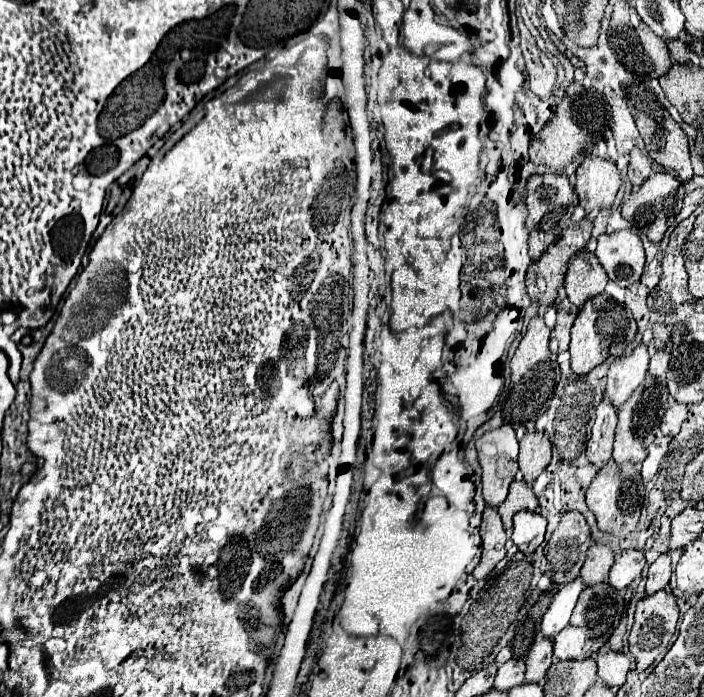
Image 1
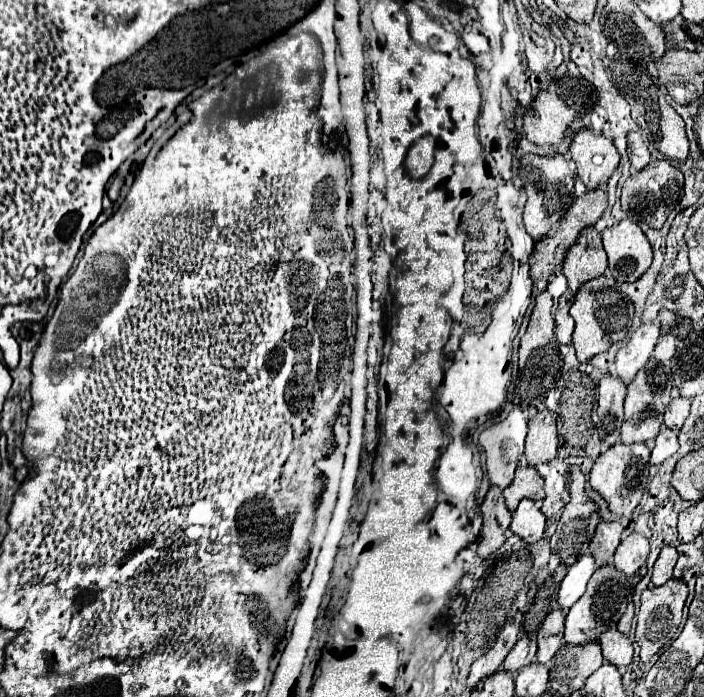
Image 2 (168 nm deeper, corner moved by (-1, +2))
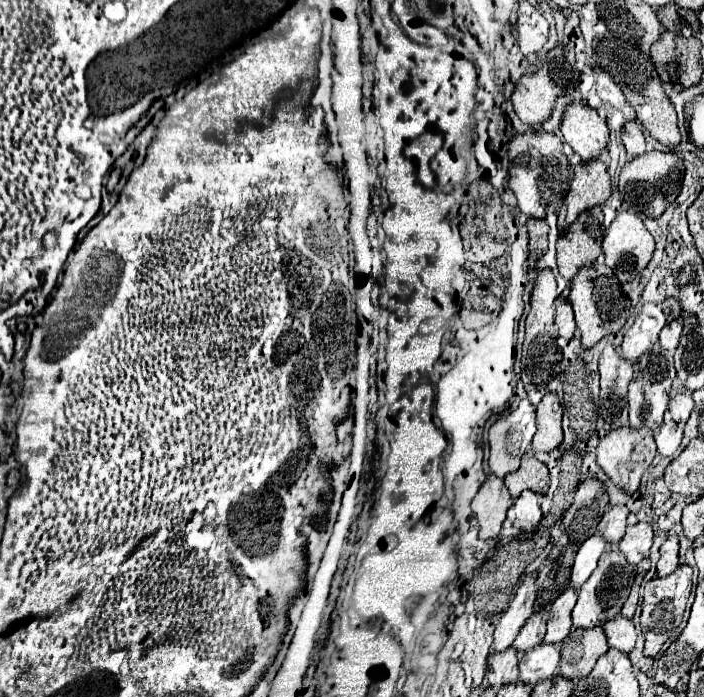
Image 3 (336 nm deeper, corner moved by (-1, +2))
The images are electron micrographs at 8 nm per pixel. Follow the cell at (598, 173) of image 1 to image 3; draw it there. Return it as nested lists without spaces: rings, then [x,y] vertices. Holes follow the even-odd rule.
[[[571,103],[563,115],[561,133],[583,163],[599,159],[609,143],[607,123],[583,103]]]

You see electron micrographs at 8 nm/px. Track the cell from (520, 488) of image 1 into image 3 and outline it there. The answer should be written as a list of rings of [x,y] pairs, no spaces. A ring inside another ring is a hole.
[[[523,457],[521,467],[505,477],[505,487],[513,499],[517,499],[525,489],[545,495],[549,489],[549,471],[545,463],[537,461],[535,457]]]

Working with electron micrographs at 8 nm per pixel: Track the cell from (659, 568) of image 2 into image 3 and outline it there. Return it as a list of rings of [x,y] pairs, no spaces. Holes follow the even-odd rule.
[[[669,537],[663,545],[661,545],[661,559],[657,561],[657,575],[659,577],[667,577],[671,575],[677,567],[679,567],[679,541],[677,537]]]

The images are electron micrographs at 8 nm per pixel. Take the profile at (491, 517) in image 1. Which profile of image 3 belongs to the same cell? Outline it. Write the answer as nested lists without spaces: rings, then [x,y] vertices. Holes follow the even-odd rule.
[[[491,473],[471,503],[471,509],[481,525],[479,537],[483,541],[495,539],[499,535],[501,525],[503,525],[505,515],[511,505],[513,505],[513,501],[511,501],[507,487],[503,485],[503,479],[495,477]]]

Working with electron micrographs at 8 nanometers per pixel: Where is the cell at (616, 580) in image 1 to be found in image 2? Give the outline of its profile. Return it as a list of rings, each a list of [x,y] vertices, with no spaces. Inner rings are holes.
[[[631,533],[615,551],[615,567],[625,575],[633,575],[647,561],[649,541],[641,533]]]

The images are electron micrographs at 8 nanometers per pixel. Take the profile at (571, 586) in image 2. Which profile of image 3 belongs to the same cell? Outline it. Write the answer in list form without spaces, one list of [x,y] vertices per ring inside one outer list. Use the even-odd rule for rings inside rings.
[[[593,535],[589,537],[577,551],[575,555],[575,563],[573,563],[573,569],[571,569],[571,583],[569,587],[573,589],[579,589],[587,579],[589,575],[593,573],[593,569],[597,567],[597,561],[601,557],[605,549],[605,541],[601,535]]]

